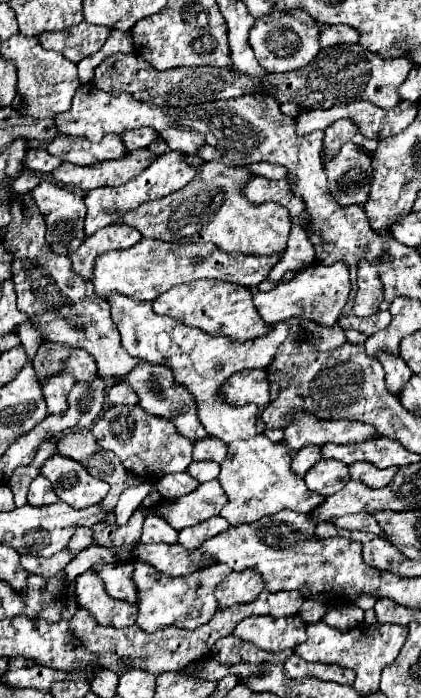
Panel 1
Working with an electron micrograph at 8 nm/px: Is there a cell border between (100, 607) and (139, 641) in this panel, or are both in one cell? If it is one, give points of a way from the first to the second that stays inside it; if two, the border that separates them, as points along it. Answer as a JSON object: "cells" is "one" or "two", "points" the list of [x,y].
{"cells":"two","points":[[78,607],[87,609],[88,613],[91,613],[93,618],[104,627],[121,629],[136,625]]}

